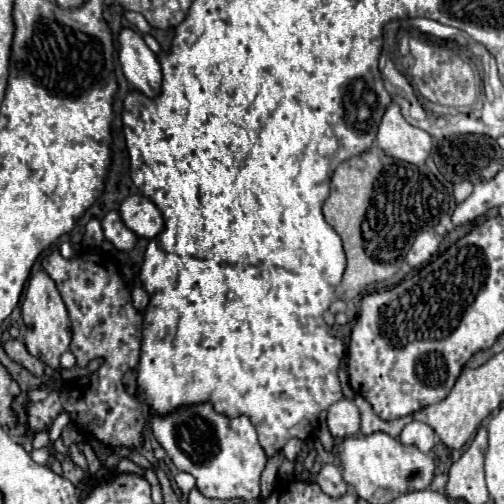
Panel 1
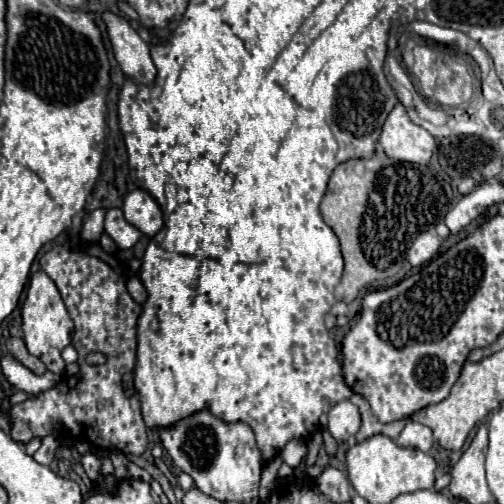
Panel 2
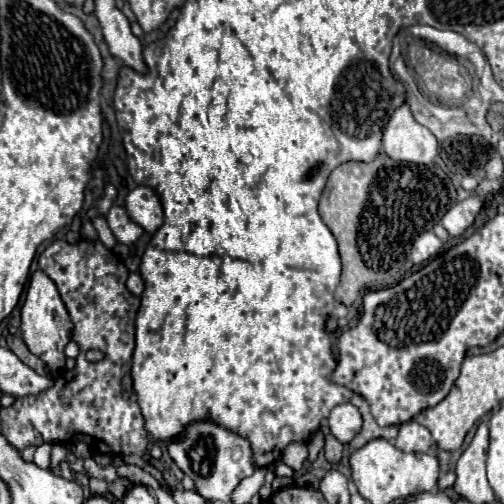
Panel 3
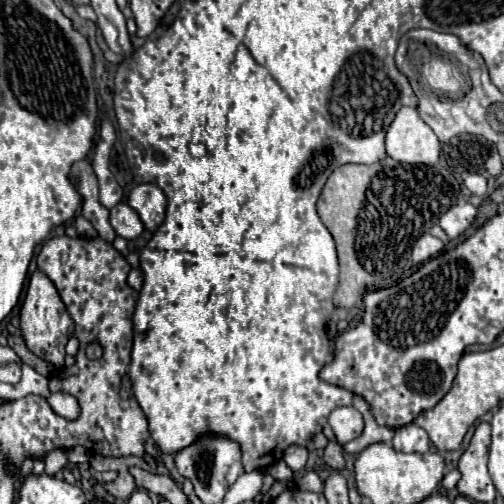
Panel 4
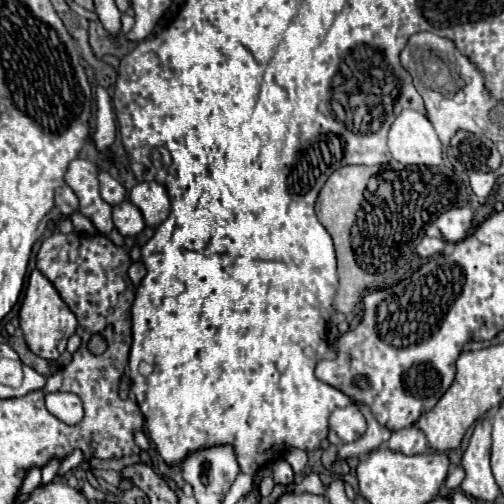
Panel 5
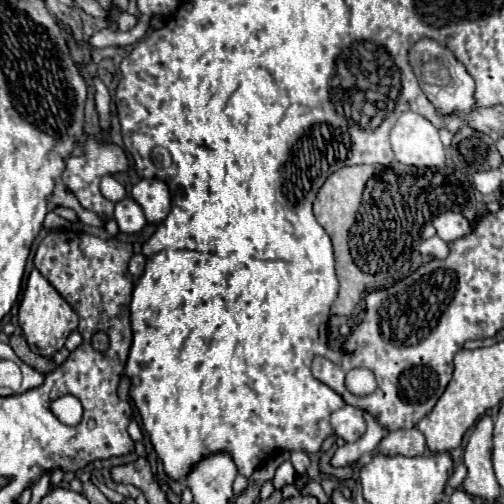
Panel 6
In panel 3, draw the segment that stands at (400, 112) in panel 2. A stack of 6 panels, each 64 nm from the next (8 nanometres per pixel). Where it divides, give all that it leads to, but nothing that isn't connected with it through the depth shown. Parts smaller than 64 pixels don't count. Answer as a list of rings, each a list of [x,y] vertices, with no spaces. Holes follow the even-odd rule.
[[[406,104],[396,108],[384,128],[384,152],[392,160],[414,162],[414,164],[432,164],[438,154],[436,136],[418,124],[412,118],[412,112]]]

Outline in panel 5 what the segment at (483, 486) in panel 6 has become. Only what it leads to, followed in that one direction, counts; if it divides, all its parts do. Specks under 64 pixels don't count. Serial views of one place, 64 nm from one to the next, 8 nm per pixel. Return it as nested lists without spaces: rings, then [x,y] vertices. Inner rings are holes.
[[[480,420],[474,428],[470,444],[462,456],[462,468],[466,478],[460,484],[460,490],[466,496],[494,502],[498,496],[498,486],[490,472],[490,432],[492,424]]]

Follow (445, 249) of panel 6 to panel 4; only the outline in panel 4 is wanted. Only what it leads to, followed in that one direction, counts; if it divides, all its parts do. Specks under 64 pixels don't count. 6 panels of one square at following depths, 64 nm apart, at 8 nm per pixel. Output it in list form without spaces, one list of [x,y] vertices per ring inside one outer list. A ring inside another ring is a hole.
[[[425,232],[422,236],[419,236],[413,244],[412,260],[414,260],[416,264],[422,264],[422,262],[434,258],[434,256],[442,250],[442,246],[444,246],[444,244],[442,244],[436,236]]]

